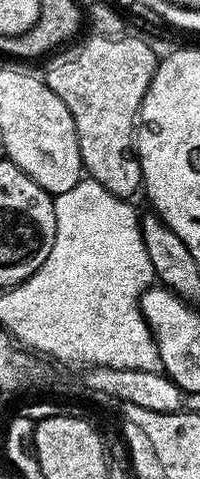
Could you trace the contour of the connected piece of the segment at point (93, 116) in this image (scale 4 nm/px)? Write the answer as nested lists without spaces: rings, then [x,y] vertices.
[[[88,36],[75,52],[62,57],[51,55],[44,79],[60,102],[68,106],[68,114],[72,114],[85,175],[121,200],[130,200],[142,188],[142,171],[136,155],[138,111],[158,68],[159,57],[154,56],[149,42],[138,36]]]

